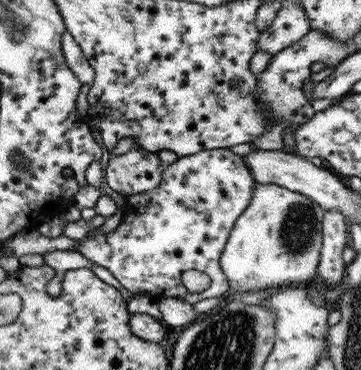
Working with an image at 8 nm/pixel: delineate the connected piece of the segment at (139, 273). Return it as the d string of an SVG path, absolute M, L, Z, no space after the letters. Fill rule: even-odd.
M211 148L211 150L201 150L201 152L195 152L195 154L189 154L189 156L177 157L177 160L175 160L173 164L163 168L161 181L157 184L157 187L153 188L153 190L147 190L139 195L129 195L126 198L126 203L122 208L124 211L124 217L113 233L103 235L97 233L97 229L93 229L89 231L82 240L78 241L78 246L76 246L75 251L79 251L91 262L106 268L117 279L117 282L119 282L123 288L126 288L132 293L132 295L155 295L157 298L162 299L177 298L191 306L203 299L220 297L225 294L228 282L221 270L219 257L224 249L227 236L229 235L229 232L231 232L233 224L236 222L236 218L242 214L249 205L249 202L251 202L251 192L253 192L253 188L255 188L255 181L253 181L249 169L247 169L247 166L243 165L240 156L232 153L229 148ZM185 270L199 270L199 272L205 272L209 277L209 288L207 288L205 292L201 292L201 294L187 294L187 290L185 290L185 287L181 284L180 279L181 273L185 272Z

